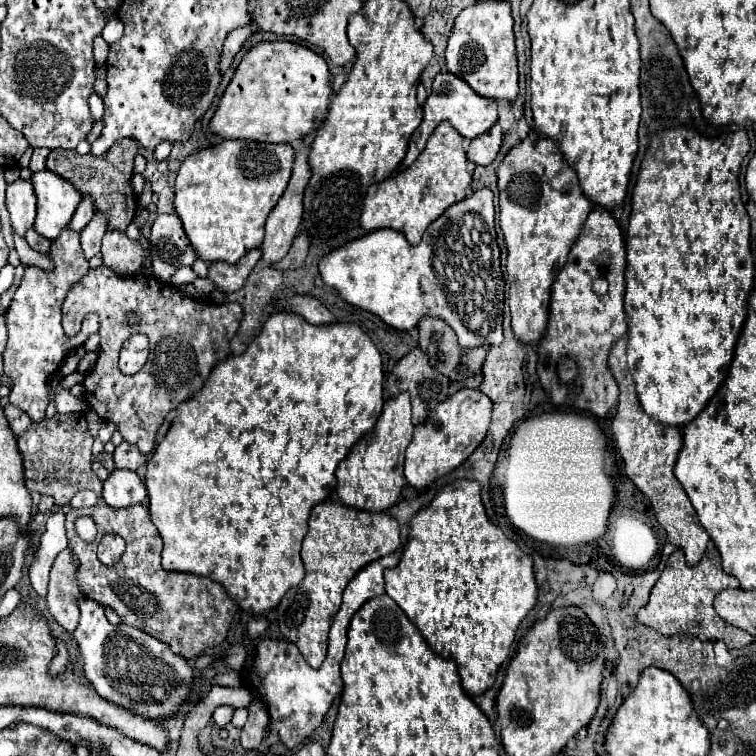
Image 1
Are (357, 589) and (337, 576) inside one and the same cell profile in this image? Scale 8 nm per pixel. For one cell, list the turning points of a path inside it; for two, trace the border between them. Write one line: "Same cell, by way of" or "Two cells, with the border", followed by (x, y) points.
Two cells, with the border (333, 621), (340, 610), (343, 592), (348, 583), (360, 572), (360, 569), (369, 565), (372, 561), (382, 558)

